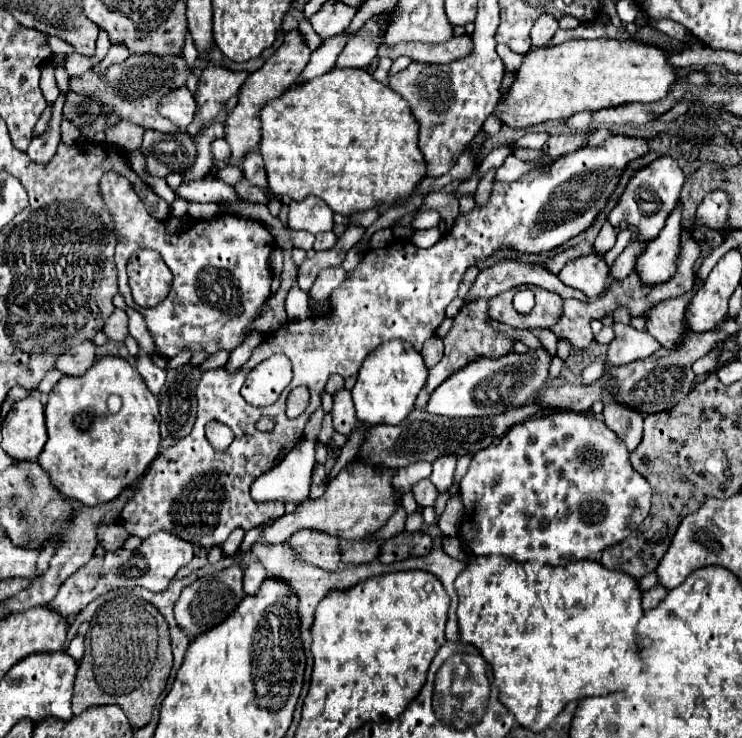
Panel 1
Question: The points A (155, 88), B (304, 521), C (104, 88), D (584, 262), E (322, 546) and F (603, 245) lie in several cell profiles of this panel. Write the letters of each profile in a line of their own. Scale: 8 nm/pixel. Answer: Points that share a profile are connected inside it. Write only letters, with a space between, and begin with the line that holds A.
A C
B
D
E
F

